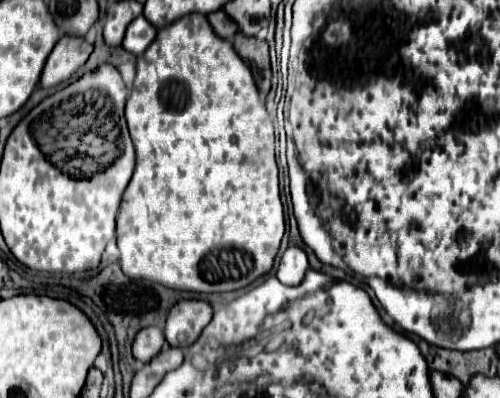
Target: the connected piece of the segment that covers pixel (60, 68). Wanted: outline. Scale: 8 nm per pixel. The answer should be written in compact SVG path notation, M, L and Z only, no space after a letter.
M61 36L43 68L41 86L51 88L59 82L69 80L69 76L87 62L91 52L93 52L93 44L89 44L85 38Z

